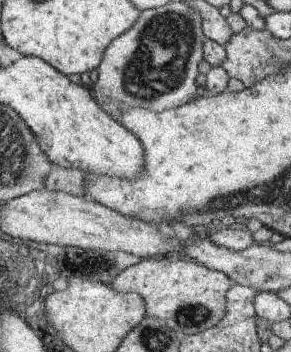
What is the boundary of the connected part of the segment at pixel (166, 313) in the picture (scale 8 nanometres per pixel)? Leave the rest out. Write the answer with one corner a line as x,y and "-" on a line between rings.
173,256
145,258
127,267
124,271
114,272
113,289
120,293
138,293
146,302
146,315
162,321
174,332
195,335
218,324
226,314
226,294
230,292
230,277
223,272
208,268
190,259

